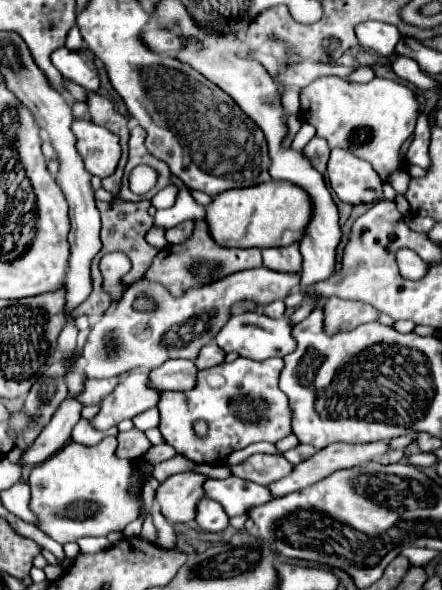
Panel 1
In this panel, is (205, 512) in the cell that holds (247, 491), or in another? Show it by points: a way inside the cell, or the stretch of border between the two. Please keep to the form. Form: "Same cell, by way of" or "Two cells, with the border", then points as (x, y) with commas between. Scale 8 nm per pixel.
Two cells, with the border (205, 495), (218, 502), (229, 516), (229, 519)

